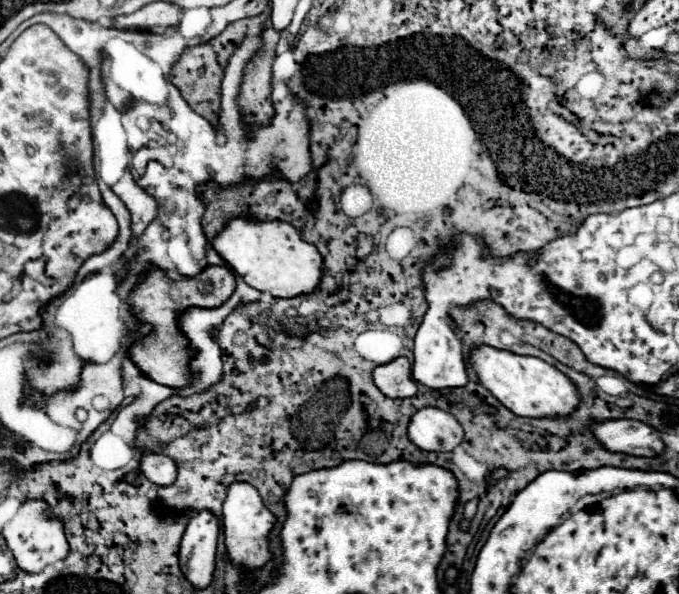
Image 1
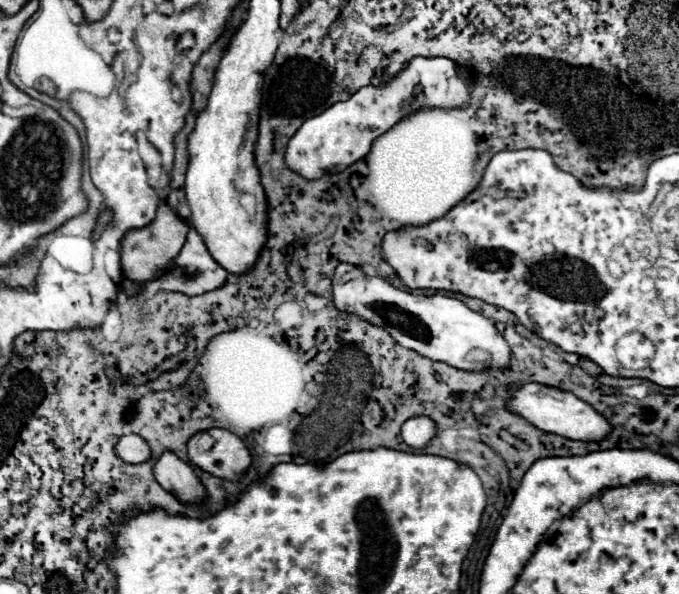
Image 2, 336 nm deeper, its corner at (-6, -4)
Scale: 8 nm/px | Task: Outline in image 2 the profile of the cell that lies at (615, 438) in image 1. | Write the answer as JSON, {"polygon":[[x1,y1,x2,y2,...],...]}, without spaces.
{"polygon":[[528,383,516,391,512,391,512,401,508,407,530,421,534,427,546,433,554,433,572,441,602,441,612,433,612,425,604,415,600,415,592,405,584,403,576,395,568,391,560,391,556,387,546,387,540,383]]}

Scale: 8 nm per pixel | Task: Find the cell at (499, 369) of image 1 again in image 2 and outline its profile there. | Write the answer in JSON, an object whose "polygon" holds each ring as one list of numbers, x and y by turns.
{"polygon":[[340,263,336,267,332,293,340,311,354,313,372,325,386,327,402,347,412,349,428,359,476,373,484,369,510,367,512,351,506,339,498,333,496,323,472,311,460,299,444,295,414,295,394,287,382,277,368,277,360,267,348,263]]}

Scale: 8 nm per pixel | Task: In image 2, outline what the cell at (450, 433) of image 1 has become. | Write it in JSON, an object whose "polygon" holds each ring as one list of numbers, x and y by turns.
{"polygon":[[412,417,402,425,402,439,412,449,424,449,436,435,436,423,430,417]]}

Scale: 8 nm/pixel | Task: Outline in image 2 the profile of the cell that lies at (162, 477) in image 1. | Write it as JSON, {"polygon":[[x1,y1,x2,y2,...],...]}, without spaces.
{"polygon":[[126,435,118,441,116,453,126,461,126,463,144,463,150,459,150,447,140,435]]}

